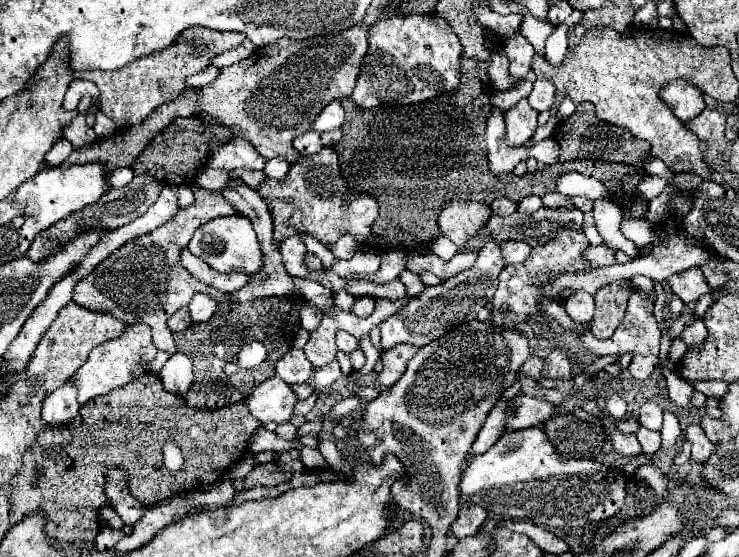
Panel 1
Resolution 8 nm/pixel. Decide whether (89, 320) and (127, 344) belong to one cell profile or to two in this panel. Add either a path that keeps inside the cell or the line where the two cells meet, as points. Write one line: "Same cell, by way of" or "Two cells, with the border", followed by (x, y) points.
Two cells, with the border (71, 380), (72, 375), (76, 374), (76, 371), (86, 362), (88, 355), (96, 347), (112, 339), (119, 339), (129, 326)

